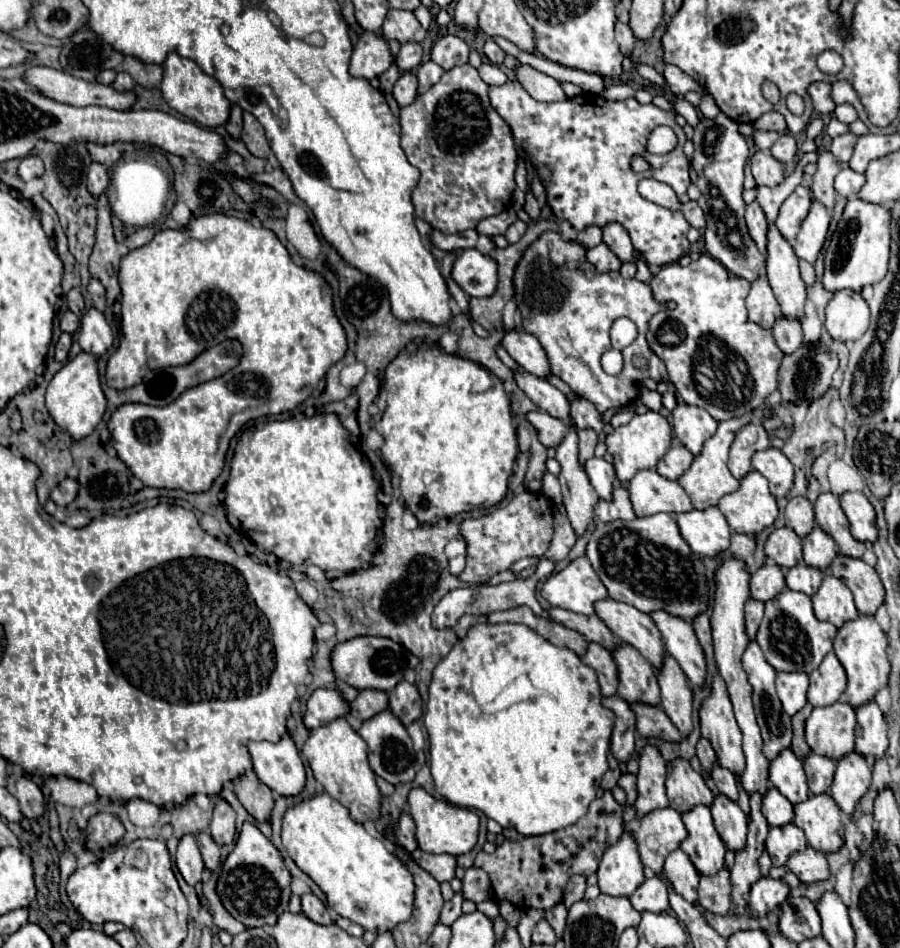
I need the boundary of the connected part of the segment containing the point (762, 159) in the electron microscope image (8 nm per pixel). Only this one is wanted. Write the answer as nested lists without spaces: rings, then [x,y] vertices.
[[[756,151],[750,157],[750,167],[752,167],[752,175],[756,179],[756,183],[762,187],[776,187],[784,181],[784,173],[782,173],[782,163],[776,161],[770,153],[764,151]]]

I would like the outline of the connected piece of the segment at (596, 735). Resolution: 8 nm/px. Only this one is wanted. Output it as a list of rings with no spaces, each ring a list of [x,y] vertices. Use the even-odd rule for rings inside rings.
[[[478,623],[478,625],[470,627],[468,635],[464,639],[460,639],[458,645],[452,647],[448,657],[444,657],[444,661],[440,661],[440,665],[436,665],[432,683],[430,683],[430,699],[426,705],[424,725],[428,731],[429,767],[436,792],[456,807],[468,807],[468,809],[478,809],[478,811],[486,813],[486,817],[494,819],[504,829],[514,827],[524,837],[536,837],[536,835],[552,833],[552,831],[574,825],[580,817],[586,815],[588,805],[596,799],[596,789],[600,787],[600,779],[608,769],[606,755],[608,755],[608,747],[610,747],[610,733],[612,733],[614,717],[612,717],[610,709],[604,709],[600,705],[600,699],[602,699],[602,693],[600,693],[598,681],[596,681],[594,669],[582,665],[580,657],[576,653],[572,653],[570,649],[556,647],[556,645],[544,641],[540,635],[536,635],[532,629],[528,629],[524,625],[510,625],[510,623],[482,625],[482,623]]]

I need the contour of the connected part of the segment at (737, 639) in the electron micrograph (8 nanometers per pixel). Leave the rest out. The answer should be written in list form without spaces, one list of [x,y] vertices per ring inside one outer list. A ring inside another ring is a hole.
[[[728,557],[720,563],[720,567],[716,569],[716,591],[714,591],[714,601],[712,601],[712,615],[710,615],[710,627],[712,627],[712,643],[714,643],[714,653],[716,653],[716,665],[720,675],[726,681],[728,687],[728,695],[730,701],[734,705],[734,713],[736,713],[736,721],[742,729],[744,735],[744,755],[746,755],[746,769],[742,773],[742,785],[746,789],[746,793],[752,793],[752,789],[760,791],[762,795],[766,793],[766,777],[768,777],[768,759],[762,755],[762,737],[760,737],[760,729],[754,717],[754,707],[752,707],[752,687],[748,685],[748,675],[742,667],[742,653],[748,647],[748,635],[746,635],[746,627],[744,627],[744,603],[750,597],[750,589],[748,589],[748,581],[750,581],[750,573],[744,569],[744,561],[736,559],[736,557]]]

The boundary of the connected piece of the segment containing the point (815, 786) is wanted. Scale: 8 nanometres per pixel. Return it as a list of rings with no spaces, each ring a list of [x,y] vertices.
[[[810,751],[810,755],[806,755],[806,759],[804,759],[804,771],[808,777],[810,793],[828,791],[828,787],[832,785],[834,769],[836,769],[836,763],[832,759]]]

